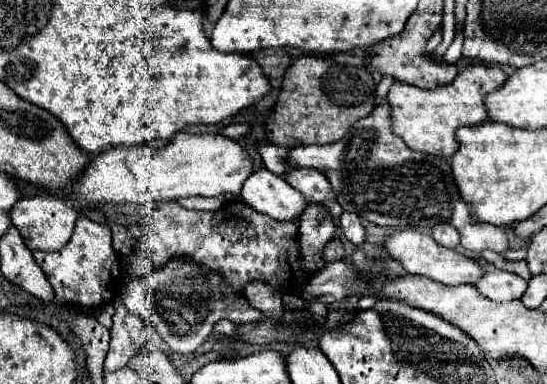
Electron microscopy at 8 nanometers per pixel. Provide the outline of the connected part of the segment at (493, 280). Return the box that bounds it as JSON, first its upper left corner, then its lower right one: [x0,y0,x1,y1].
[467,254,527,302]

